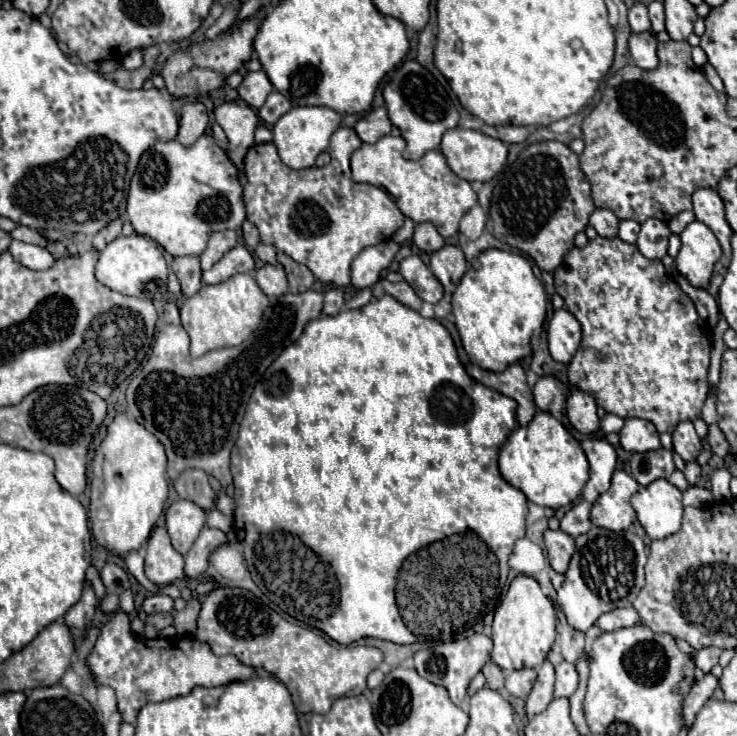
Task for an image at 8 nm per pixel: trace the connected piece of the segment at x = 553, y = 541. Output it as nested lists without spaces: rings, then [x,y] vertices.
[[[545,530],[545,548],[555,572],[565,572],[575,552],[575,540],[563,530]]]

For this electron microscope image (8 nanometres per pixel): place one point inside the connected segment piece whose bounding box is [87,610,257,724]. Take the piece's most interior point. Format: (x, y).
(140, 670)

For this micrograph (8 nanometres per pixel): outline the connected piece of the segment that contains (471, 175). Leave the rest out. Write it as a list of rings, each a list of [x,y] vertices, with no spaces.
[[[451,128],[443,134],[441,152],[447,158],[449,168],[459,178],[463,178],[467,182],[473,182],[473,180],[487,182],[487,180],[491,180],[495,174],[501,172],[501,168],[505,166],[505,160],[507,160],[507,146],[501,140],[485,136],[477,130],[463,130],[463,128]]]

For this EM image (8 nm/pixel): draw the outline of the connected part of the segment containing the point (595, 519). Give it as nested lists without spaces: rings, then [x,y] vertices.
[[[617,470],[611,478],[611,488],[603,492],[591,508],[593,526],[601,526],[613,532],[627,530],[635,520],[635,510],[629,500],[637,492],[637,488],[639,484],[633,476]]]

